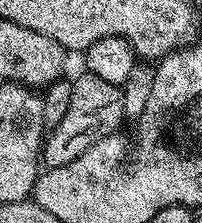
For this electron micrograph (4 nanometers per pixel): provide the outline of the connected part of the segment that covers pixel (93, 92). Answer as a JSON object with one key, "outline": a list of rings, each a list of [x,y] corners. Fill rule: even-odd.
{"outline":[[[82,74],[73,80],[71,106],[67,106],[67,114],[58,124],[48,129],[41,145],[41,159],[45,168],[67,166],[67,162],[75,162],[79,154],[83,154],[91,146],[101,140],[108,140],[120,124],[123,124],[124,98],[122,89],[111,82],[103,82],[103,78]]]}

